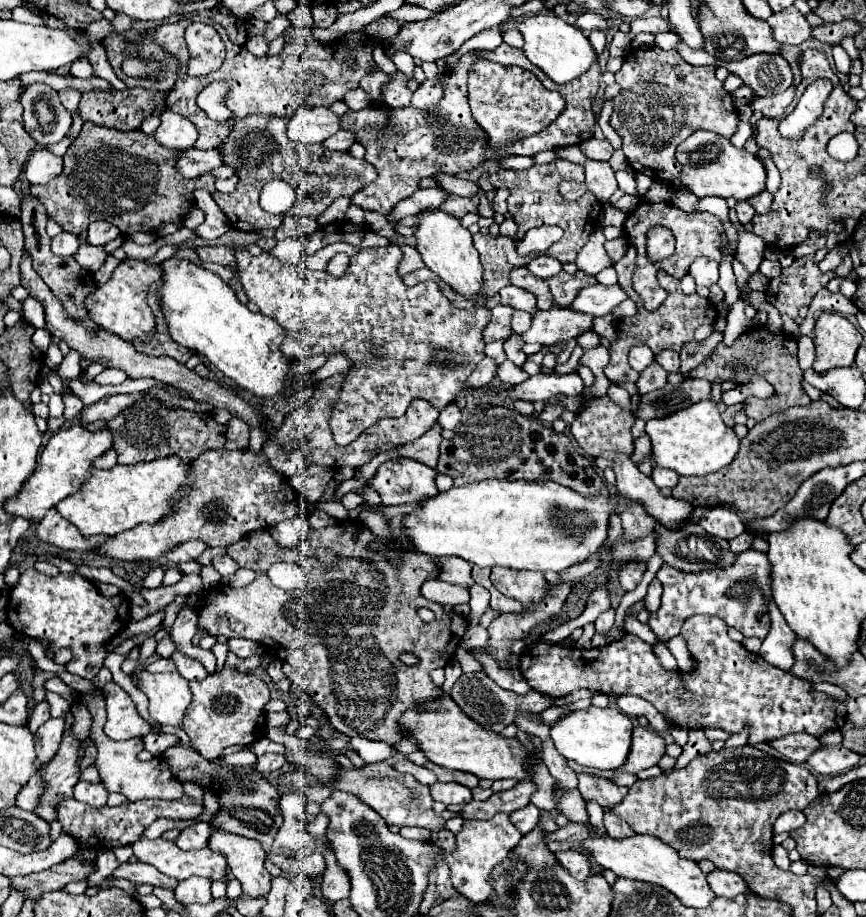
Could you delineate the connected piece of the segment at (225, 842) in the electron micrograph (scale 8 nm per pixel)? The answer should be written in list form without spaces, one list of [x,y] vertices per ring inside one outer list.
[[[214,830],[214,836],[210,836],[210,850],[226,858],[228,868],[232,876],[240,880],[244,894],[250,894],[254,898],[268,894],[272,876],[264,868],[266,850],[258,840],[230,836],[226,832]]]

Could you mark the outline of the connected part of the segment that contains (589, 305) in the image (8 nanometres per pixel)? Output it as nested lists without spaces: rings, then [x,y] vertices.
[[[594,284],[594,286],[584,288],[578,294],[578,298],[570,304],[570,308],[580,310],[580,312],[588,312],[592,316],[606,316],[626,298],[628,298],[628,294],[620,284],[614,284],[614,286]]]

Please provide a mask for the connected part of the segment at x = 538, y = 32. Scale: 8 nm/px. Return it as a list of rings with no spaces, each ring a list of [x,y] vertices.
[[[530,16],[518,24],[518,30],[526,40],[522,50],[528,56],[528,60],[542,68],[548,78],[556,80],[556,84],[566,84],[582,76],[590,70],[592,64],[598,62],[598,54],[592,48],[590,40],[582,34],[582,30],[564,22],[560,16]]]

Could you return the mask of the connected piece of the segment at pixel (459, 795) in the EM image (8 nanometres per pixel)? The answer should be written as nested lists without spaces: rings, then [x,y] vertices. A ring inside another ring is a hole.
[[[436,782],[430,786],[432,798],[438,802],[444,802],[446,806],[454,806],[454,804],[468,804],[472,800],[472,792],[468,788],[462,788],[462,784],[442,784]]]

